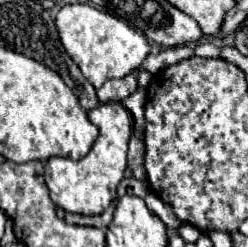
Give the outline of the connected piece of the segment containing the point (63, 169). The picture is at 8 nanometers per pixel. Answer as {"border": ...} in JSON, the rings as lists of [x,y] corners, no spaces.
{"border":[[[119,102],[101,104],[89,110],[87,116],[93,124],[99,126],[97,142],[81,160],[49,158],[45,162],[45,182],[49,186],[51,200],[65,212],[97,216],[111,206],[117,194],[117,186],[123,180],[123,172],[127,168],[127,144],[133,134],[133,116]]]}

